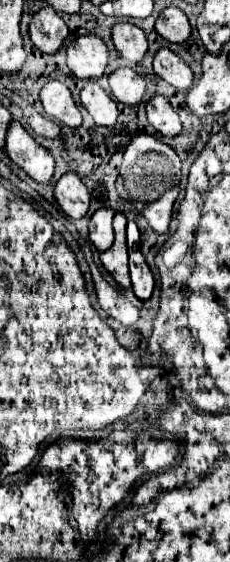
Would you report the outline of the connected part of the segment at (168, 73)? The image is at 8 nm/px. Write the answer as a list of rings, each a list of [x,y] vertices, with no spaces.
[[[159,48],[155,52],[153,70],[161,80],[165,80],[167,84],[179,90],[187,90],[193,84],[191,68],[169,48]]]

